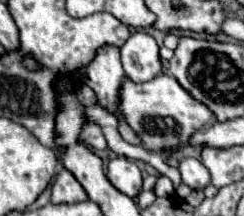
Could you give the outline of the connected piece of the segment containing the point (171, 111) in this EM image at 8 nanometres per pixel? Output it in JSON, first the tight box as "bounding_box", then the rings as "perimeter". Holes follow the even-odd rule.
{"bounding_box":[117,75,213,151],"perimeter":[[[157,75],[151,81],[145,83],[135,83],[129,81],[129,77],[123,79],[121,83],[121,101],[117,103],[117,115],[123,115],[127,125],[137,133],[141,139],[141,145],[149,151],[161,151],[161,149],[179,149],[189,141],[197,129],[203,129],[213,121],[213,113],[199,101],[195,101],[179,83],[175,77],[169,75]],[[153,117],[171,117],[177,123],[177,129],[171,133],[151,133],[145,129],[145,121]]]}

